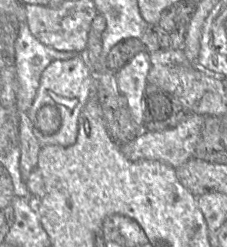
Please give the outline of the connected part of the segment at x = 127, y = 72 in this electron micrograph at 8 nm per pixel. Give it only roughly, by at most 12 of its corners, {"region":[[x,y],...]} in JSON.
{"region":[[139,52],[116,71],[135,123],[143,129],[142,99],[149,53]]}

